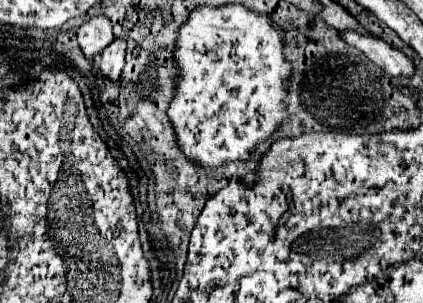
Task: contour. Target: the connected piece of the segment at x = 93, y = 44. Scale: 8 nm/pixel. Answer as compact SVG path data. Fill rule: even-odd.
M95 16L91 20L87 20L79 30L77 30L77 38L79 38L79 46L85 54L87 60L93 60L105 46L109 46L113 42L113 30L111 30L111 22L105 16Z

